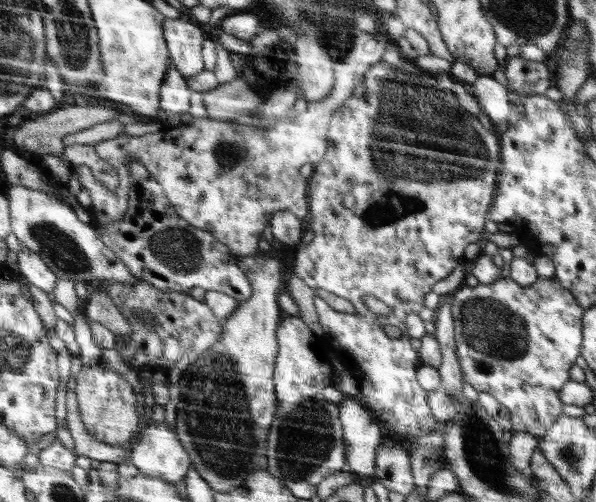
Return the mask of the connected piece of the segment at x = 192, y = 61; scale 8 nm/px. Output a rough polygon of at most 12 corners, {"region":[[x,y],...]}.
{"region":[[165,17],[172,65],[184,78],[205,68],[198,23]]}

